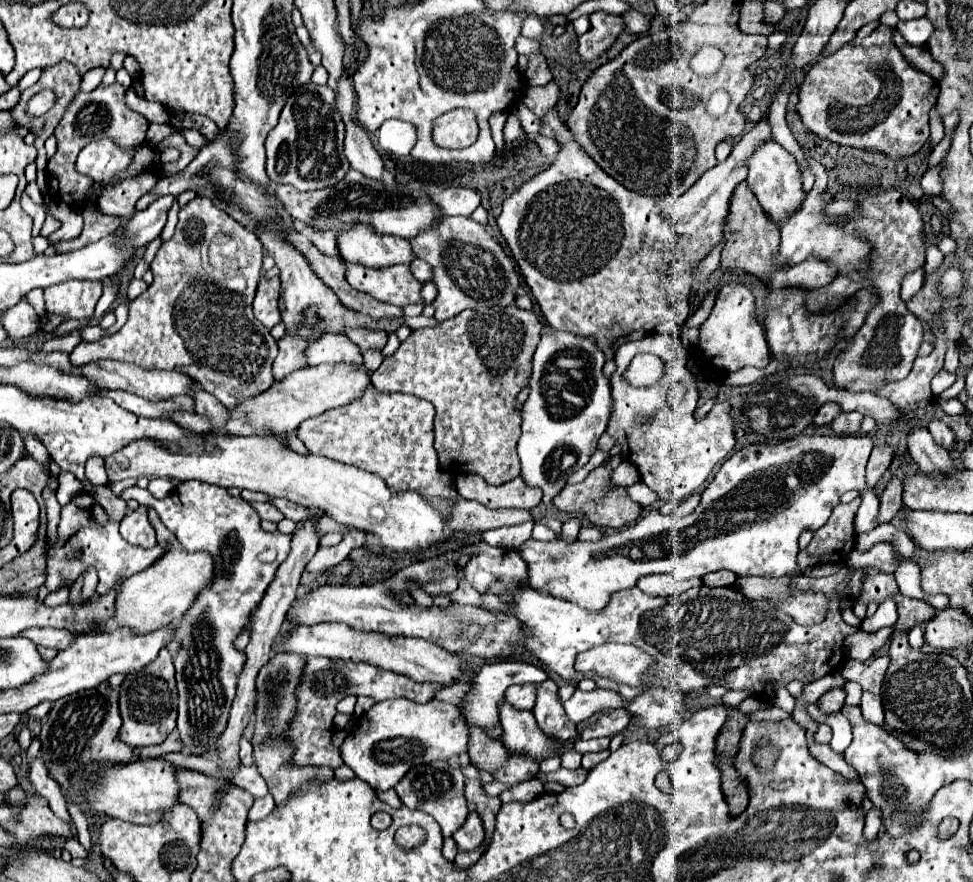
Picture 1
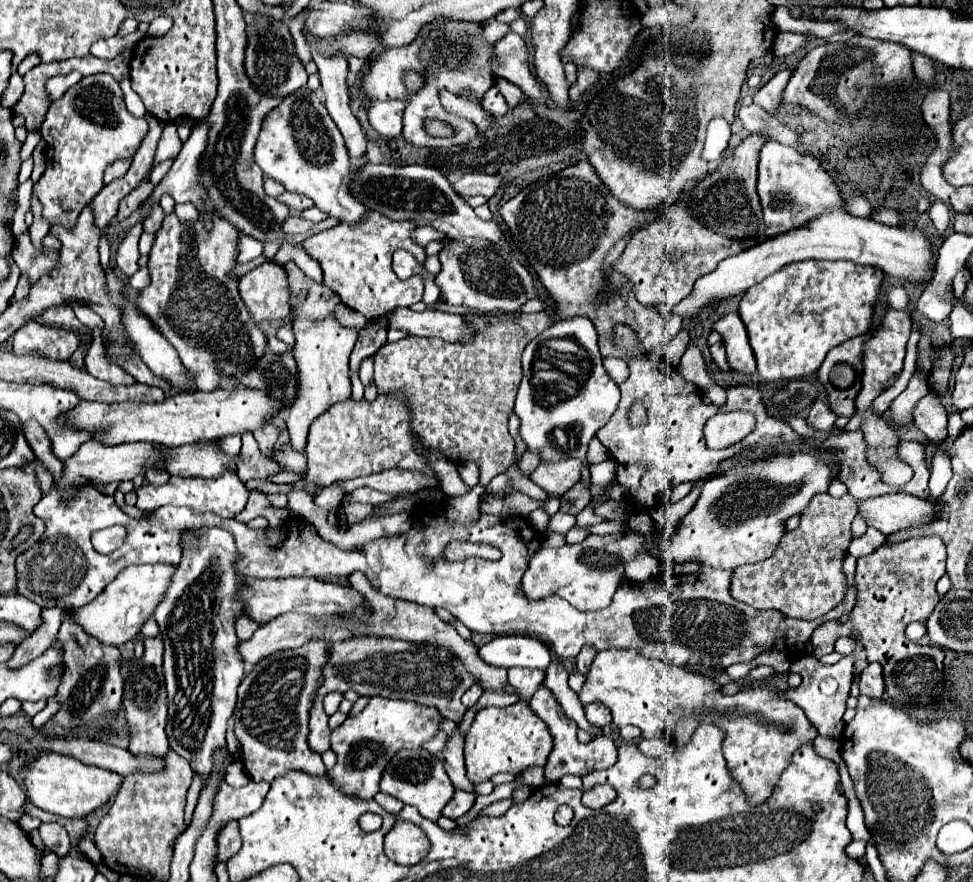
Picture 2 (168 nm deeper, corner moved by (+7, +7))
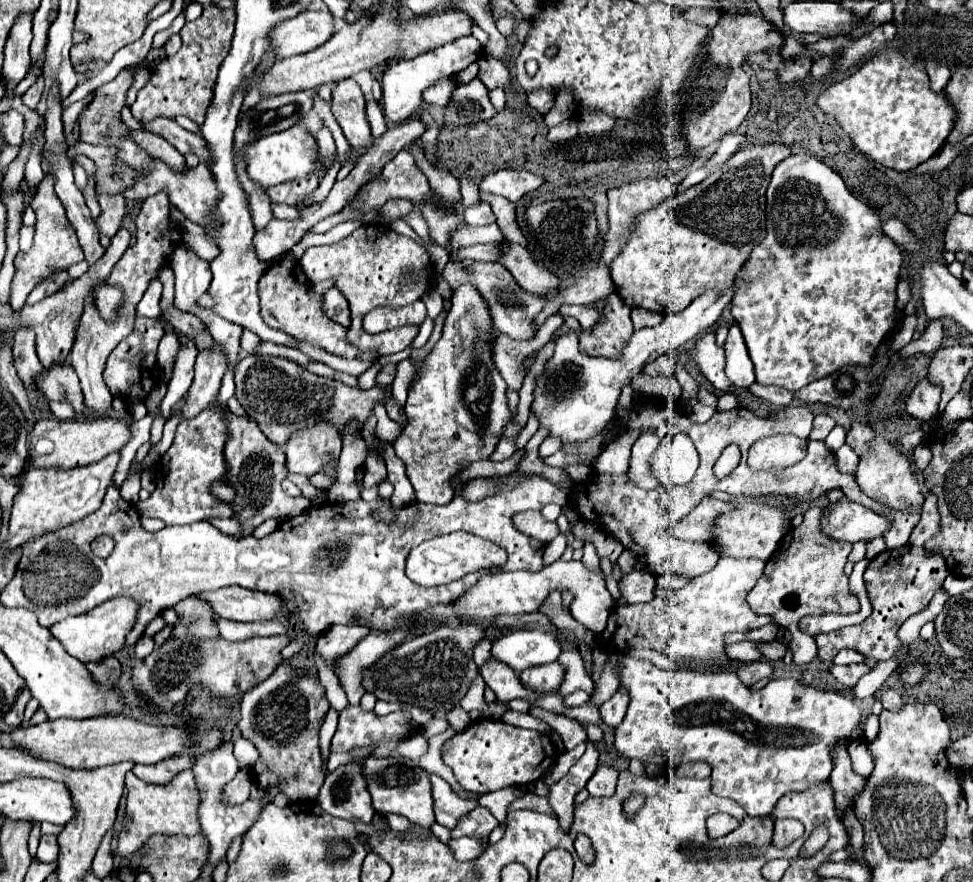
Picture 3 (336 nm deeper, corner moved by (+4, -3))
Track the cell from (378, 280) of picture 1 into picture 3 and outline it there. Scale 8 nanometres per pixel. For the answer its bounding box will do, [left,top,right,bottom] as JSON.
[300,225,430,356]

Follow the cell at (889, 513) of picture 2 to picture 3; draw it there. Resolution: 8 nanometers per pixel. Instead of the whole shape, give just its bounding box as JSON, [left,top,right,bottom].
[822,498,892,540]

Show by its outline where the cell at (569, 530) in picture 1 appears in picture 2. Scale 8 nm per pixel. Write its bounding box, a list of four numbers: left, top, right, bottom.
[589,460,617,486]

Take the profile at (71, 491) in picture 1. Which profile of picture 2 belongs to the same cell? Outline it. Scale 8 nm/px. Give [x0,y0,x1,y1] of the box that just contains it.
[23,420,63,482]

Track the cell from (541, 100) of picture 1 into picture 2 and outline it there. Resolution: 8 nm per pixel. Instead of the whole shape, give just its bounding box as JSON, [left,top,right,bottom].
[495,78,523,106]

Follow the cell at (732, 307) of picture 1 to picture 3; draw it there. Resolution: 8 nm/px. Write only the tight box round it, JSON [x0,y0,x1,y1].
[724,324,754,388]

